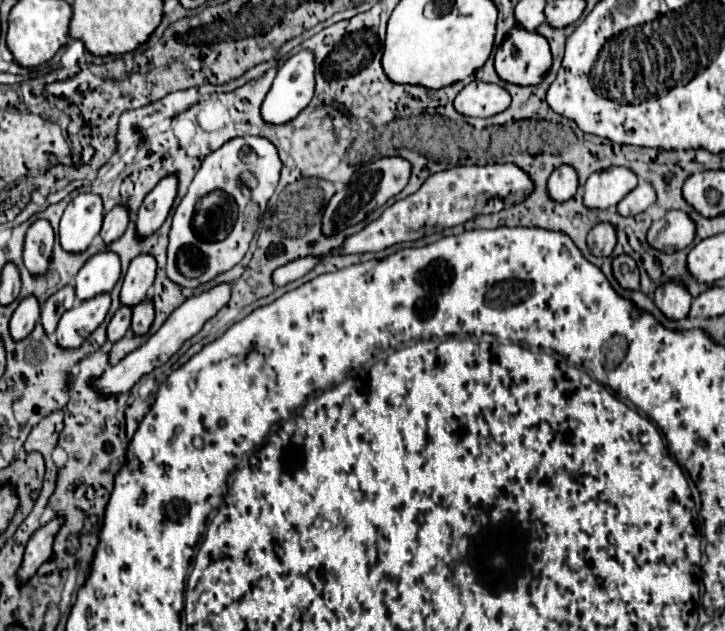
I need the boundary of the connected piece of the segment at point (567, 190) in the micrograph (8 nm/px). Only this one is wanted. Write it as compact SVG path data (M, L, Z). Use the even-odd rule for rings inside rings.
M560 166L548 180L548 196L556 202L570 200L578 190L578 176L572 166Z

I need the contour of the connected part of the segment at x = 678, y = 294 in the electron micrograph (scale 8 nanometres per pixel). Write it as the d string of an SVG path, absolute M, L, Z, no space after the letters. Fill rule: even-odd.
M668 282L656 288L656 306L662 310L662 314L670 320L682 320L688 310L690 310L690 302L692 296L688 294L688 290L676 282Z

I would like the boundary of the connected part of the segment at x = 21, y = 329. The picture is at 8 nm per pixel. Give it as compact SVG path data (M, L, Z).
M28 296L24 298L18 308L14 310L12 314L12 320L10 320L10 336L14 342L26 338L32 330L34 330L34 324L38 322L40 318L40 304L34 296Z

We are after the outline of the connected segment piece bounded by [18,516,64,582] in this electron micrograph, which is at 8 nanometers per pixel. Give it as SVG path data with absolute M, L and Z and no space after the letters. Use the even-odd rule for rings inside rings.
M54 516L52 520L48 520L44 526L40 526L32 534L32 538L28 540L26 552L24 552L24 562L22 562L20 572L18 572L20 580L26 582L30 576L34 576L34 572L38 570L38 566L52 556L54 536L62 528L62 524L64 524L64 518L62 516Z

